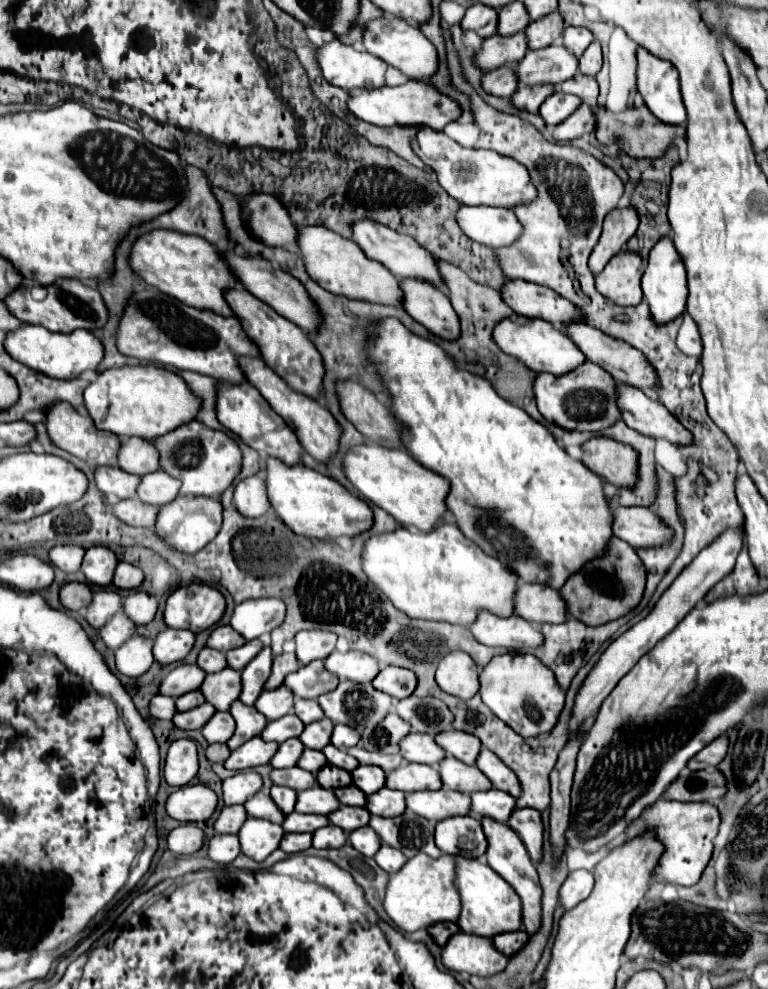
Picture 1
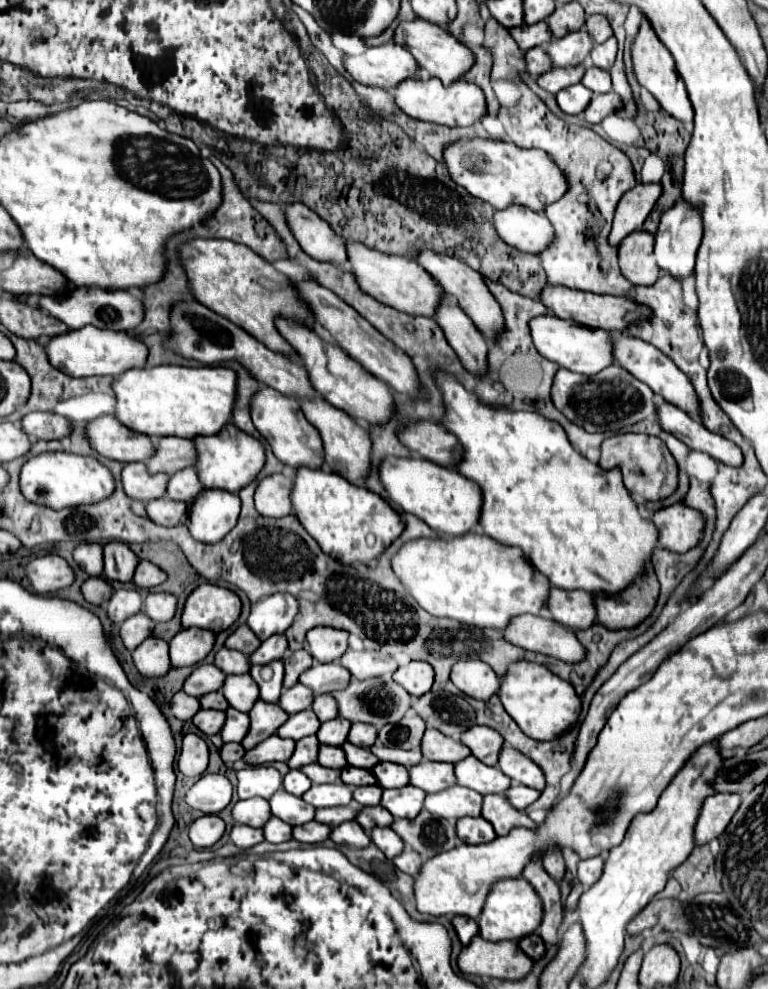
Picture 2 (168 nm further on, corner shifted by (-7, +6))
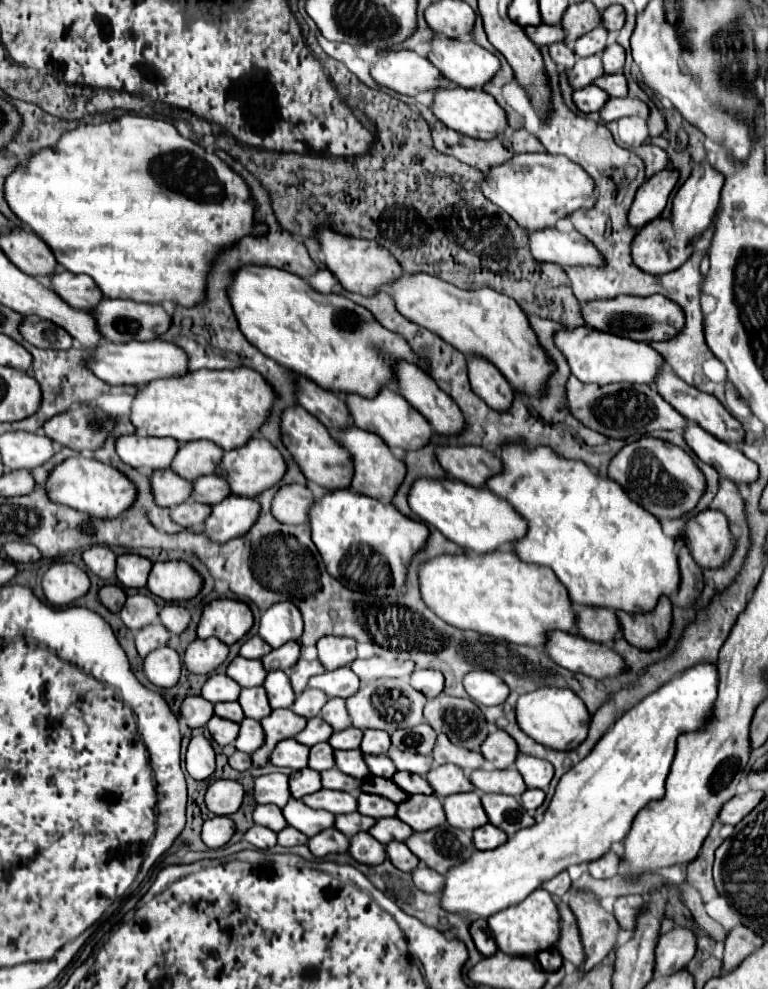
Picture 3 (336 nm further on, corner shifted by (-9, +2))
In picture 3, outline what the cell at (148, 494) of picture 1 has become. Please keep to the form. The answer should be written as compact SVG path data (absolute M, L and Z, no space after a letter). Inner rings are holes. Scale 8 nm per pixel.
M211 474L211 476L201 476L195 480L195 490L191 494L191 500L213 506L221 502L225 496L231 496L229 484L223 478L219 478L219 474Z

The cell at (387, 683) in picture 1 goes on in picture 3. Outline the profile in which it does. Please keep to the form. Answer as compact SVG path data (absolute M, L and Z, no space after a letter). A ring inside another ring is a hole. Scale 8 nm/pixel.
M415 670L411 674L411 682L409 682L415 690L423 692L427 698L435 698L443 692L443 684L445 678L441 672L437 670Z

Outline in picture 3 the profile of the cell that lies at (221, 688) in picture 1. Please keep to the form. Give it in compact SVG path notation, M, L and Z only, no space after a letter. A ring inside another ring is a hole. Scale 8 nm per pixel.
M243 688L239 696L239 704L247 718L261 720L271 714L271 706L263 688Z

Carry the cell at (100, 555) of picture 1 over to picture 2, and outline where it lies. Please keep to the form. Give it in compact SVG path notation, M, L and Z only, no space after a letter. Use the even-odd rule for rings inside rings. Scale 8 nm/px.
M123 542L105 544L103 560L105 560L105 566L103 566L105 576L117 582L131 582L135 566L139 564L139 558Z

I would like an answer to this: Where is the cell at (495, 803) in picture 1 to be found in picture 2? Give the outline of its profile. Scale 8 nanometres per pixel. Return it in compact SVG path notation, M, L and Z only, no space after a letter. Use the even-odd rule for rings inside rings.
M513 784L505 790L505 796L511 802L511 806L515 806L517 810L525 810L531 802L535 802L539 798L539 790L533 790L523 784Z

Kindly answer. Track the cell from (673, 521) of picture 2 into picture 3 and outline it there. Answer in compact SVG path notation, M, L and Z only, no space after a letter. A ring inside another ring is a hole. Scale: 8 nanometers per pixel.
M705 510L687 522L689 548L701 568L721 568L737 546L729 520L719 510Z

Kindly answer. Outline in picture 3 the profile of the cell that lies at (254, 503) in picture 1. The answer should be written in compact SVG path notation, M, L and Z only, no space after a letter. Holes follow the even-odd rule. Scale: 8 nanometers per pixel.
M289 484L279 488L273 498L273 516L283 524L301 524L309 518L309 508L313 506L315 496L307 486Z

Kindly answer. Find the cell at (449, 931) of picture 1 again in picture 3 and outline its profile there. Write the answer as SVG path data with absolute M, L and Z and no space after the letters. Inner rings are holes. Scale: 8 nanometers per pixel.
M477 918L477 920L471 924L471 936L473 936L473 942L475 942L477 950L479 950L483 956L491 956L491 954L497 952L497 942L493 942L493 934L489 934L487 920Z

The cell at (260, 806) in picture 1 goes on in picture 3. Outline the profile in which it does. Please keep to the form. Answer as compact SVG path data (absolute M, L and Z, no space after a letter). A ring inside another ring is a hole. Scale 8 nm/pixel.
M291 798L289 804L283 808L283 816L289 822L289 826L297 828L309 838L333 826L333 818L335 818L335 814L329 814L327 810L313 810L295 798Z

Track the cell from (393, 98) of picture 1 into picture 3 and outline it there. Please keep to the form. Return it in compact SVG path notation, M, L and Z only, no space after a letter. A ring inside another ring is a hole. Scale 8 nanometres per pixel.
M443 88L443 90L437 90L435 92L435 98L433 98L433 114L445 122L445 126L465 134L465 136L471 136L471 138L477 138L477 140L489 140L489 138L495 138L497 134L503 134L505 128L507 128L507 114L505 110L497 104L497 100L475 88L475 90L467 90L467 88Z

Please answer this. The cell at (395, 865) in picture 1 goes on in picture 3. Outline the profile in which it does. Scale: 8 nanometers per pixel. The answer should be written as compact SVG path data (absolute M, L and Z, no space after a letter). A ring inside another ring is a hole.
M419 864L419 868L415 868L411 876L413 876L415 886L427 894L441 894L441 886L445 886L445 878L429 870L425 864Z

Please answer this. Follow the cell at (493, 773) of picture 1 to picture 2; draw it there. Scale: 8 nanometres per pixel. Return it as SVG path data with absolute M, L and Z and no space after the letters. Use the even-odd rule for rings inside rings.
M505 746L499 752L497 766L501 768L501 772L505 776L509 776L517 784L525 784L535 790L543 790L543 786L545 786L545 776L541 772L541 768L511 746Z

